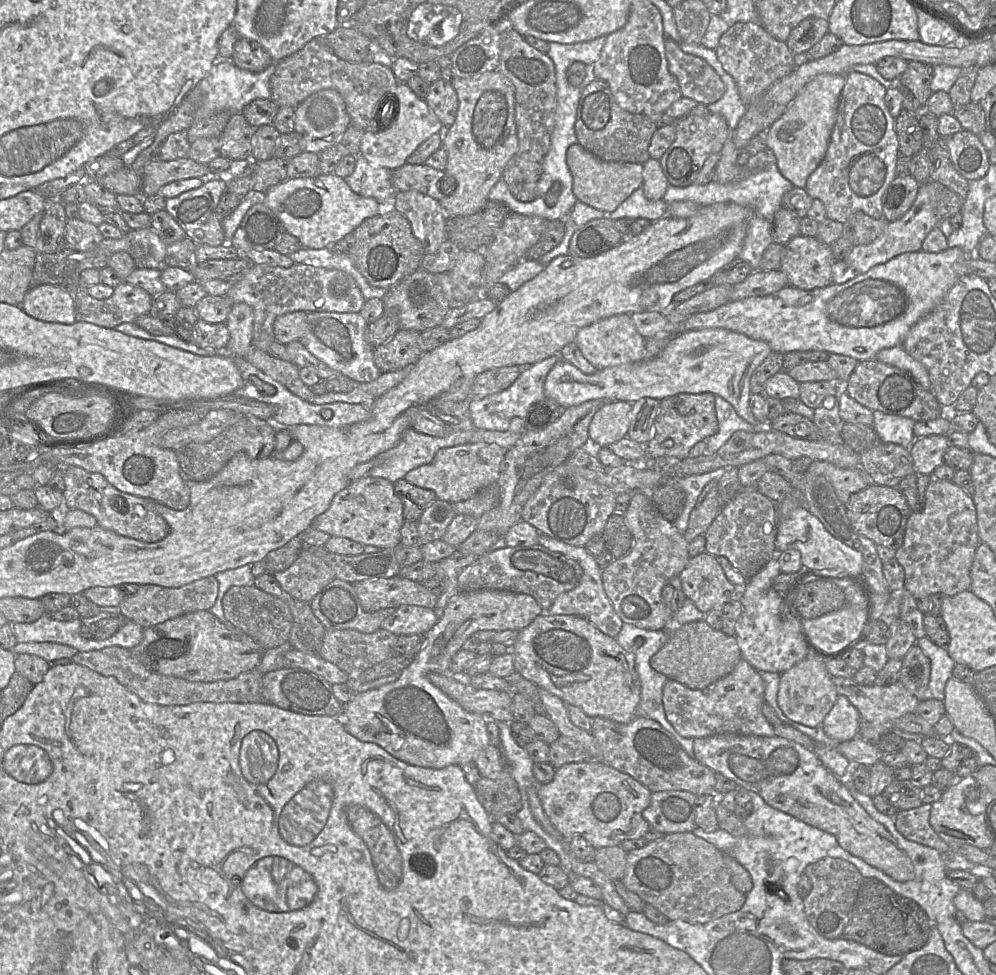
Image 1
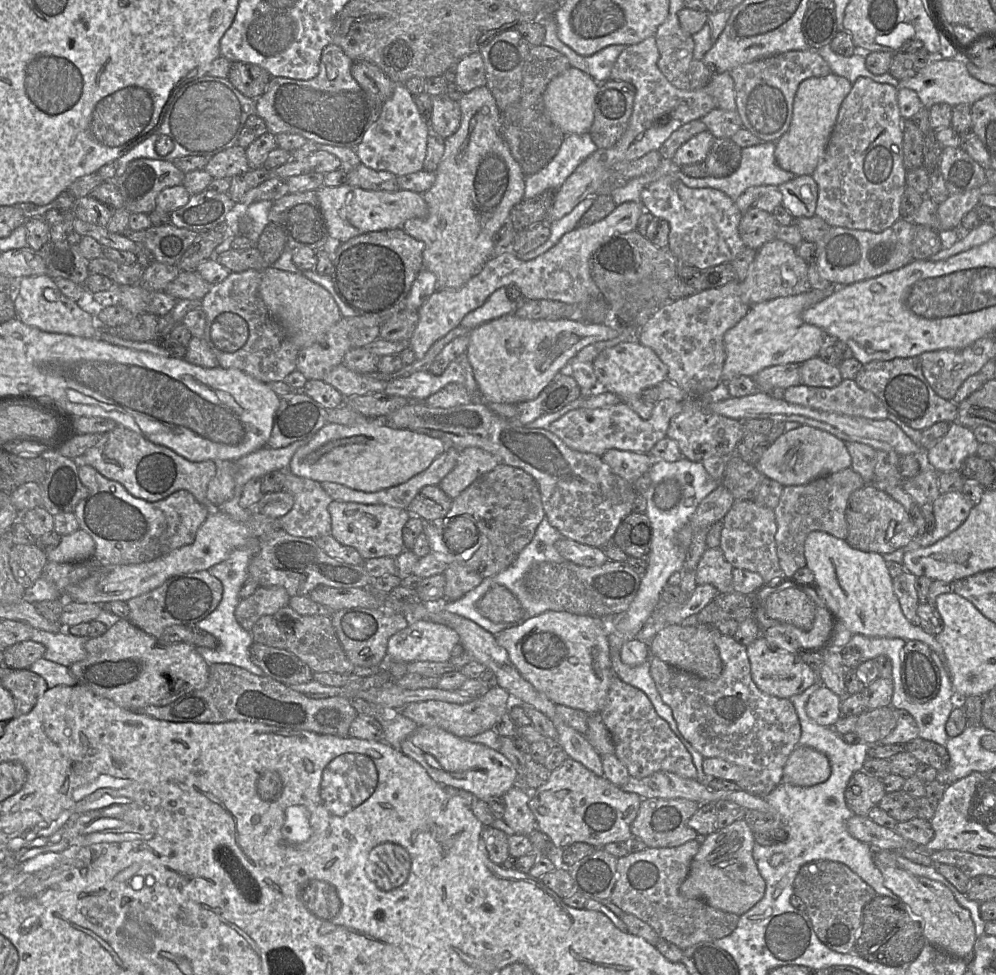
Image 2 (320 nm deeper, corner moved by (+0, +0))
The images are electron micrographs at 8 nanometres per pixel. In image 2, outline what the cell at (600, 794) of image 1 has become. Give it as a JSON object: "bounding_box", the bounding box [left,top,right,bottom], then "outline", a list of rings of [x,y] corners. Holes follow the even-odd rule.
{"bounding_box":[529,758,642,849],"outline":[[[566,758],[564,762],[556,769],[550,772],[548,780],[535,790],[530,791],[530,799],[529,799],[529,809],[533,813],[536,819],[536,827],[546,834],[552,844],[559,849],[564,849],[576,842],[587,843],[594,848],[603,848],[606,844],[613,842],[625,842],[630,839],[633,835],[630,831],[630,825],[634,821],[637,816],[639,806],[642,798],[638,796],[636,793],[623,791],[619,786],[612,784],[609,780],[607,780],[604,776],[597,776],[592,771],[587,769],[581,763],[571,759]]]}

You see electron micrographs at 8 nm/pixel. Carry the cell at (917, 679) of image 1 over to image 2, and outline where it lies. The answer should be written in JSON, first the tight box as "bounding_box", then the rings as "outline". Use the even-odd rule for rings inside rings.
{"bounding_box":[901,640,940,703],"outline":[[[918,640],[906,641],[901,651],[901,682],[912,702],[925,703],[936,697],[940,673],[927,644]]]}

